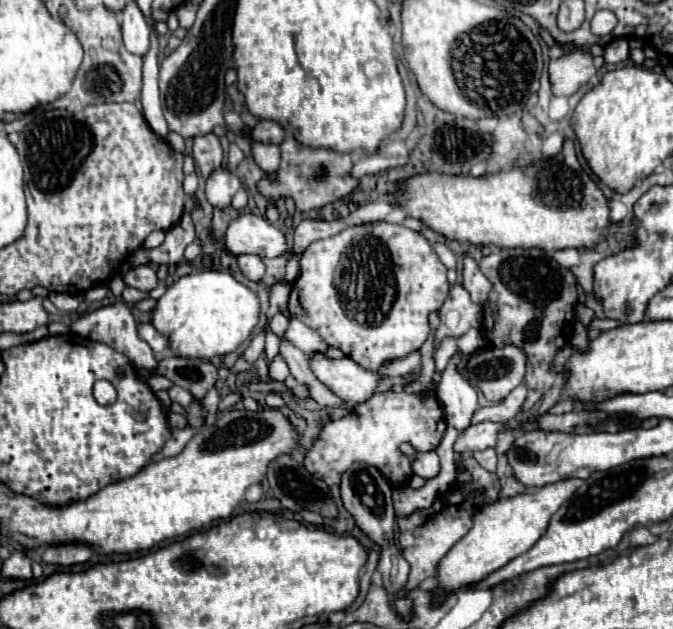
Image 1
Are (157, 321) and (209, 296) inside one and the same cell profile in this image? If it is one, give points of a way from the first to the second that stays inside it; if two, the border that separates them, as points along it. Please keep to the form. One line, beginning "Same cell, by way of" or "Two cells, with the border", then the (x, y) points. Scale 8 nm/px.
Same cell, by way of (173, 324), (196, 301)

